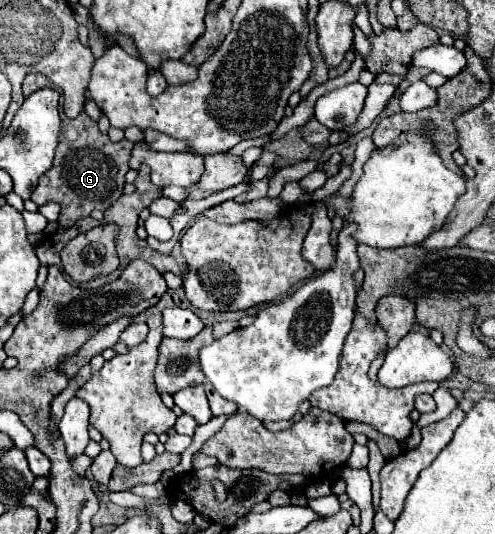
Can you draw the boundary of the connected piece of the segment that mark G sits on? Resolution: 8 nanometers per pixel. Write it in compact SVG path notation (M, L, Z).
M81 112L75 120L69 120L67 116L61 116L61 120L63 124L53 166L39 178L31 200L37 206L43 206L51 200L57 202L63 208L59 226L71 228L79 218L87 218L93 210L107 210L117 202L119 196L123 196L133 144L129 144L129 140L111 142L107 134L99 132L97 122L93 122L85 112Z

